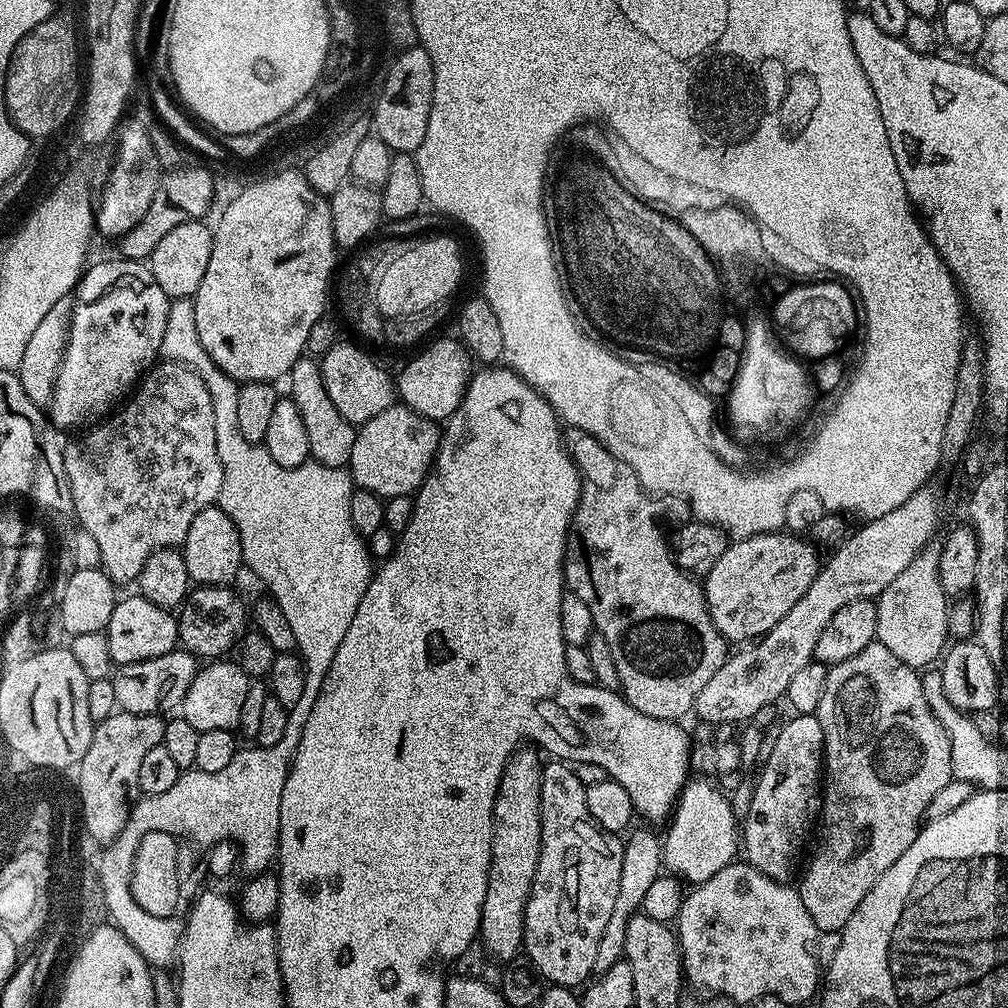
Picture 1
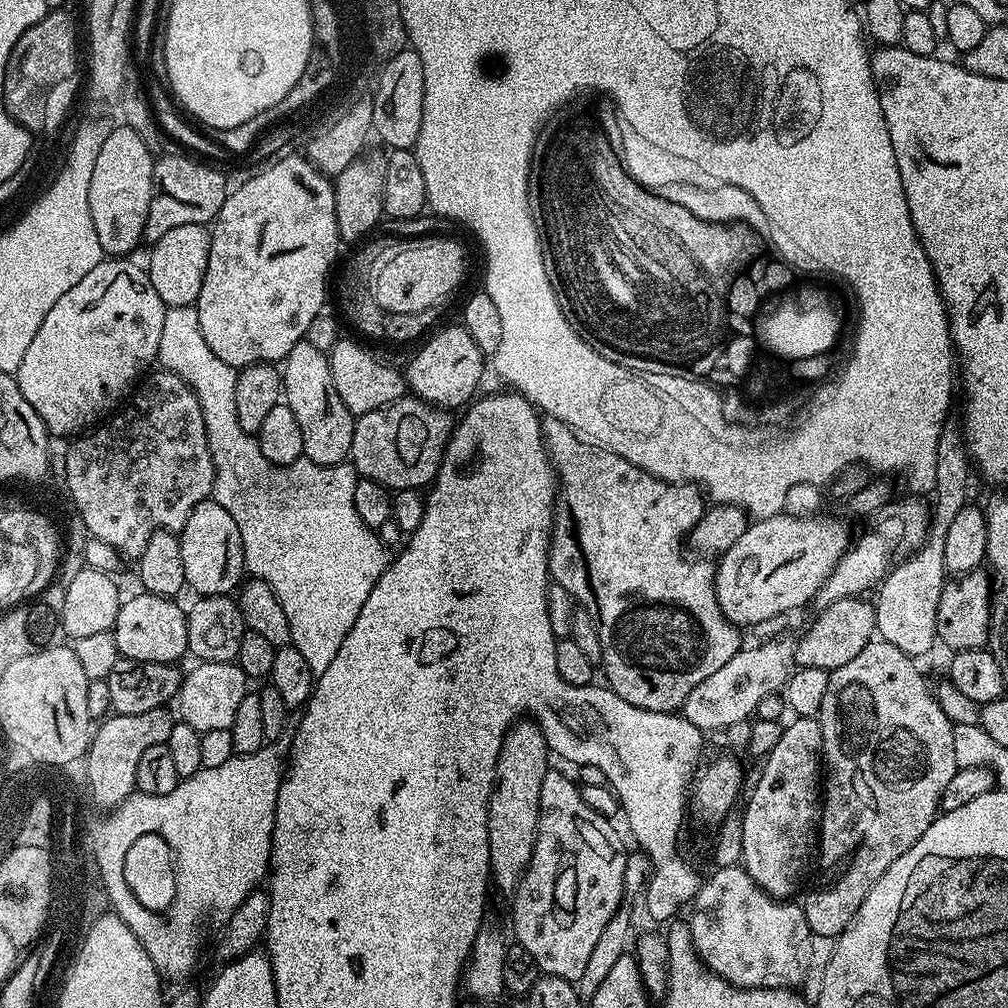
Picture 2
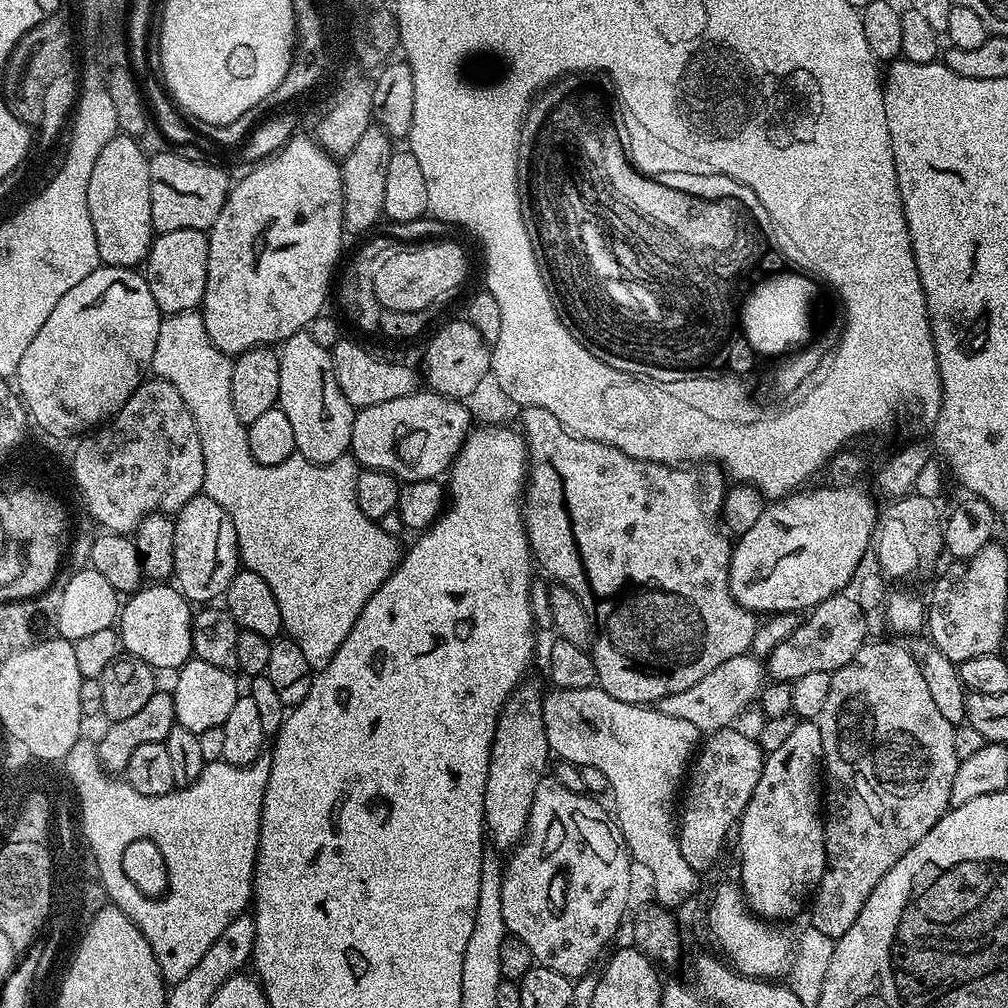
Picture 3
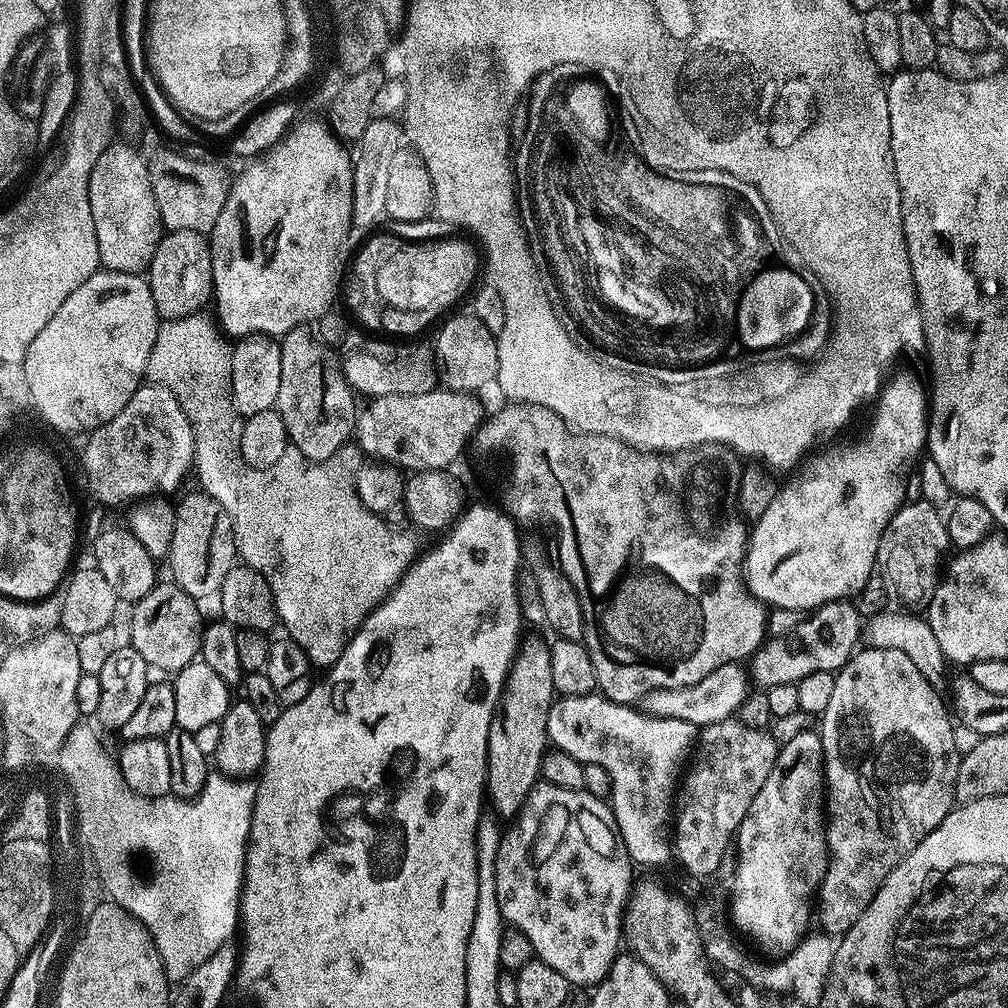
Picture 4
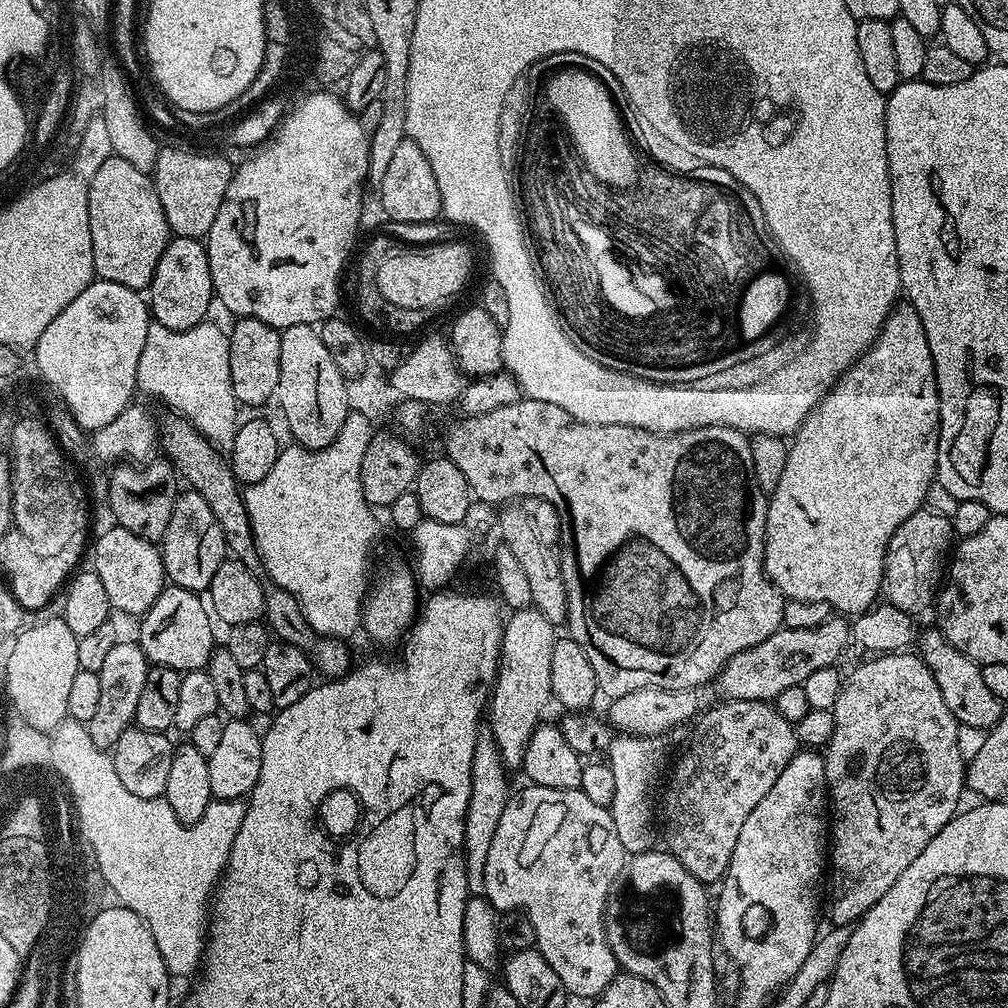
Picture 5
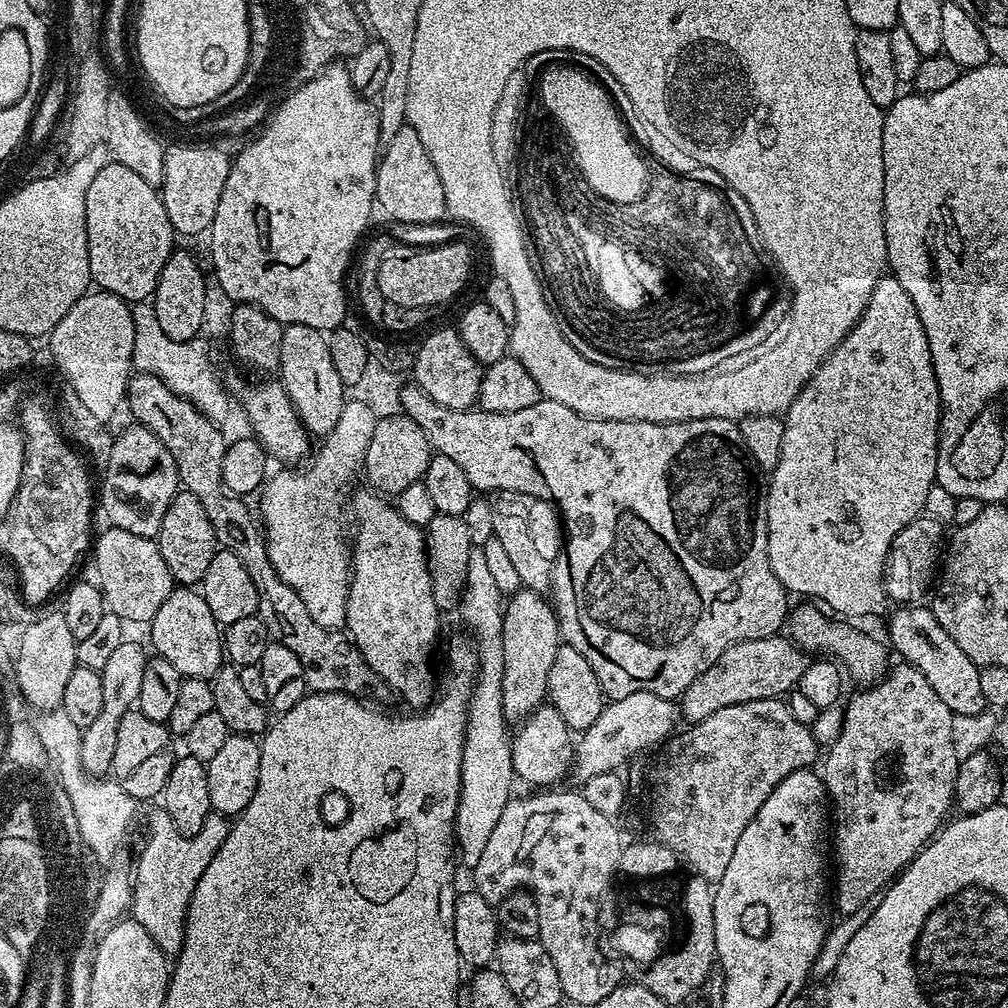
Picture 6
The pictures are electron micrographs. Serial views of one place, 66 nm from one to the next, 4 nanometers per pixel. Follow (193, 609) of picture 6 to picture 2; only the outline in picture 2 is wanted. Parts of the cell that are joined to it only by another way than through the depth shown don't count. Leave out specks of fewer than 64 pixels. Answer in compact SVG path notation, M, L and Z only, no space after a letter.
M141 591L139 595L129 600L127 597L121 603L115 627L111 630L118 642L121 657L143 664L175 665L176 659L188 652L188 617L185 609L179 608L175 599L166 596L155 596L146 591Z

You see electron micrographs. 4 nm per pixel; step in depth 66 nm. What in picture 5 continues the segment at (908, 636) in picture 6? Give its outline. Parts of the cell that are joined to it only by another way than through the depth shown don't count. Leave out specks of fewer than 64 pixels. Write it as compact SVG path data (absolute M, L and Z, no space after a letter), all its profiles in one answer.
M938 630L919 633L918 655L924 661L924 665L934 674L938 686L942 690L942 702L954 714L956 723L959 725L974 726L975 728L990 729L1000 721L1000 715L1005 711L1005 705L991 692L986 682L982 682L980 673L981 665L971 660L966 654L962 654Z

